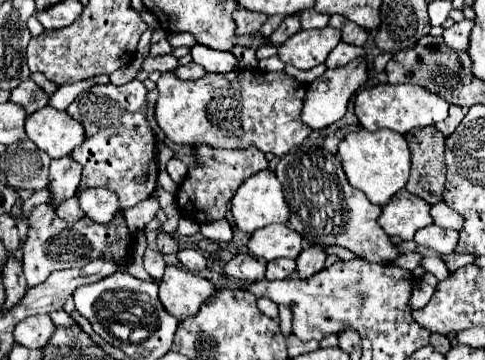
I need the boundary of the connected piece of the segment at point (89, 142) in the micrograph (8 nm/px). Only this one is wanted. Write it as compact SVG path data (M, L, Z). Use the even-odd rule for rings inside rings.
M136 79L120 87L114 83L92 85L88 97L86 91L80 93L66 109L86 131L84 143L72 151L72 157L84 167L80 187L106 187L114 191L122 211L148 199L158 185L156 137L146 119L146 93L148 89Z

